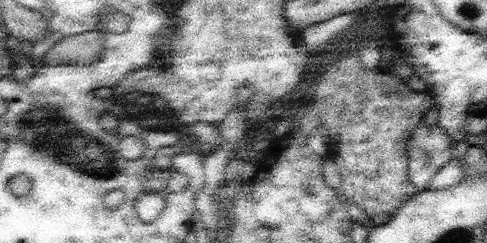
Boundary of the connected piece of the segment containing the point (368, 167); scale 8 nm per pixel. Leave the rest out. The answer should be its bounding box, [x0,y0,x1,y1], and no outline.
[301,49,435,226]

